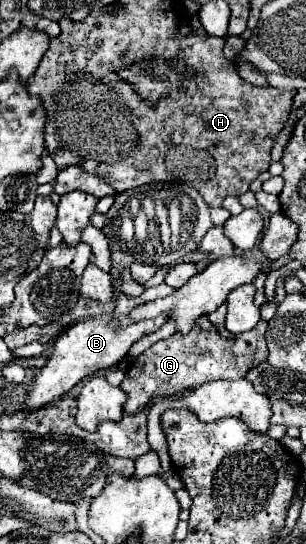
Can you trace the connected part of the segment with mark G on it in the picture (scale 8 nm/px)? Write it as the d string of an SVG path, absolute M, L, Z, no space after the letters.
M202 316L196 320L194 328L188 334L178 332L168 340L152 344L146 352L142 352L138 358L130 362L126 378L120 384L120 388L128 394L124 412L138 414L156 396L182 394L184 390L196 388L210 380L242 378L250 366L262 362L268 356L264 332L266 332L266 322L260 320L252 330L236 336L236 340L228 340L216 332L216 326L206 316Z

